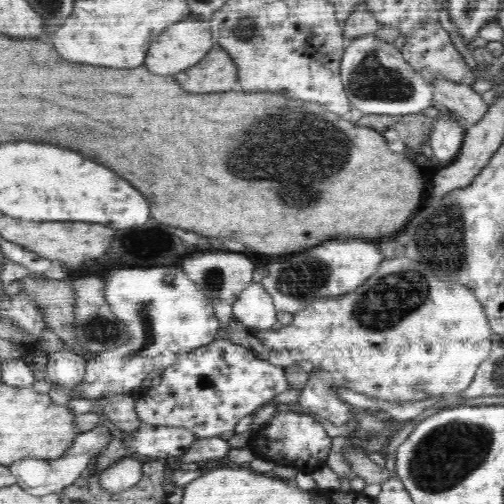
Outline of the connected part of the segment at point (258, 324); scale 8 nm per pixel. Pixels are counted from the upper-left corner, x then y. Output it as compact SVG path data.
M258 279L248 283L231 306L234 317L248 329L269 330L277 321L273 299Z

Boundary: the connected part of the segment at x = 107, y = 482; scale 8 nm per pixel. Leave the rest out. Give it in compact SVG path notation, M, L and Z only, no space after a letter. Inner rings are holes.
M128 457L116 462L114 466L100 471L102 487L110 493L117 493L136 486L136 483L140 482L140 478L144 476L142 464L143 462Z

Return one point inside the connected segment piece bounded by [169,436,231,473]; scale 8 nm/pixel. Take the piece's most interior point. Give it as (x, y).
(214, 448)

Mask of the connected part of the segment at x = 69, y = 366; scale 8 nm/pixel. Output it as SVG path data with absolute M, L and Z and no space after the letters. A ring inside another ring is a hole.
M70 350L51 352L47 356L46 380L57 387L75 387L84 382L87 360Z

